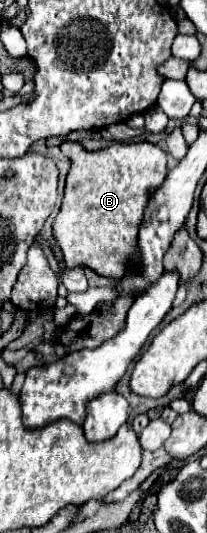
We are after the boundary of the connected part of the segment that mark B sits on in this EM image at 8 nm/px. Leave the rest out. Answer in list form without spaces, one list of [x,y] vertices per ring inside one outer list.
[[[66,140],[60,144],[60,148],[62,148],[62,154],[70,158],[72,166],[66,178],[62,208],[56,216],[52,230],[64,254],[66,268],[76,268],[76,266],[92,268],[100,276],[120,280],[128,272],[130,258],[138,256],[138,246],[136,246],[134,236],[140,230],[140,222],[144,218],[144,210],[150,202],[152,190],[156,190],[156,186],[162,186],[168,174],[166,152],[150,142],[138,142],[138,144],[118,144],[116,142],[98,152],[90,152],[82,144]]]

